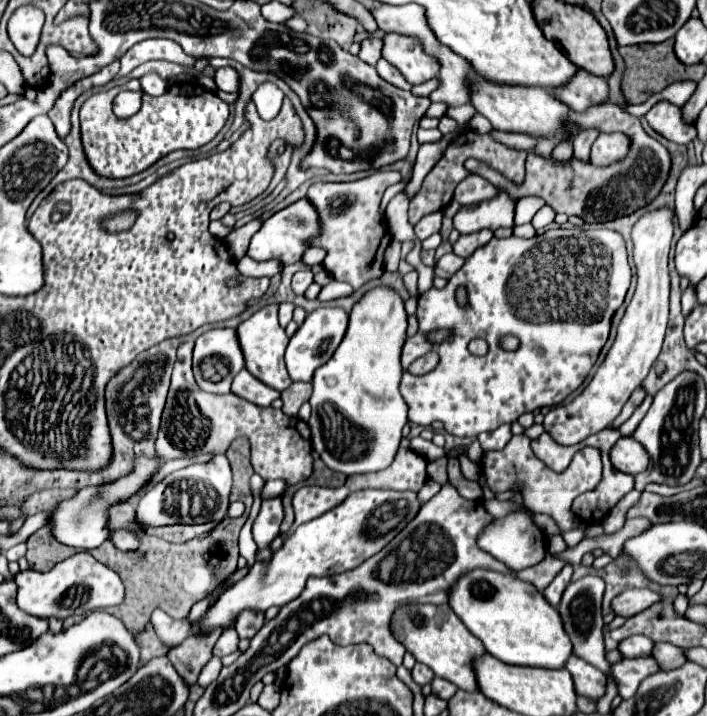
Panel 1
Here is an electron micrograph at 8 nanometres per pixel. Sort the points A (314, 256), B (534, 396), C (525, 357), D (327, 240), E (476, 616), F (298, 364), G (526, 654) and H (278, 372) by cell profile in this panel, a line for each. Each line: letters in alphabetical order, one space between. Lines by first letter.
A
B C
D
E G
F
H

